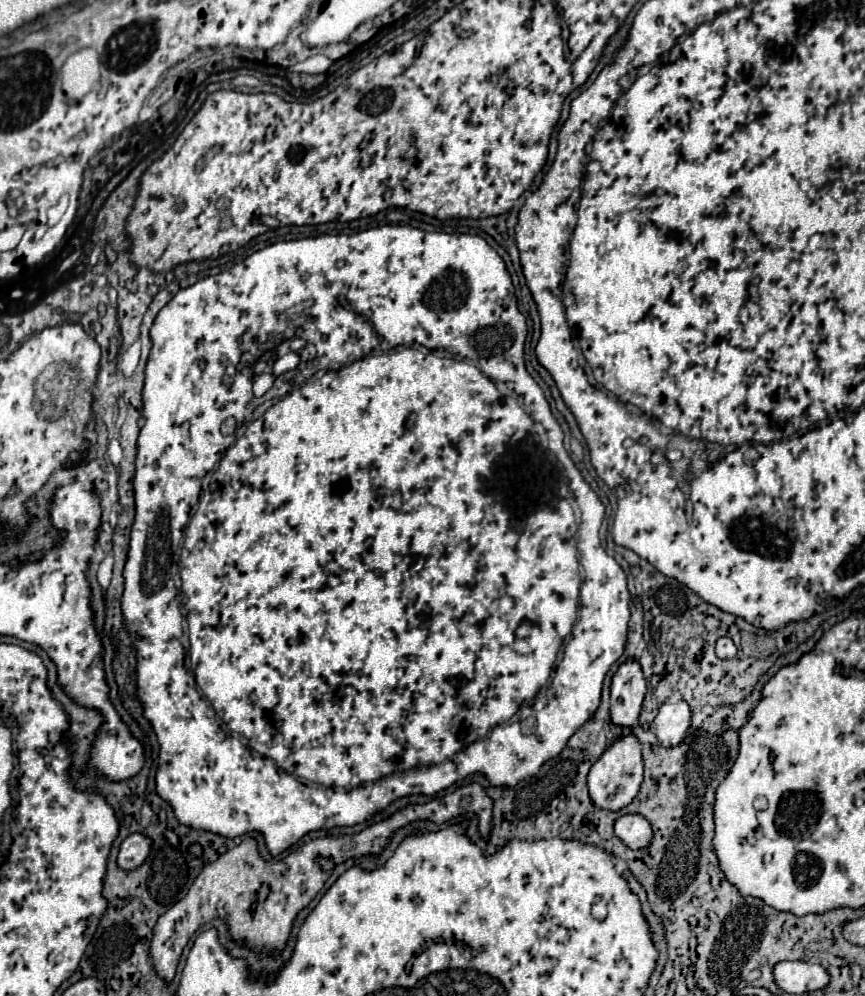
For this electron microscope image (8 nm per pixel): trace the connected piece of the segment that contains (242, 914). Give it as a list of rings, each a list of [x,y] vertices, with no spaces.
[[[466,784],[456,788],[454,792],[434,798],[426,804],[410,804],[398,812],[394,812],[390,818],[380,820],[368,828],[364,828],[358,834],[352,836],[324,836],[310,840],[302,844],[298,850],[288,854],[282,860],[266,862],[258,852],[258,842],[254,838],[244,838],[238,846],[222,854],[216,862],[202,868],[194,884],[190,886],[188,894],[176,902],[166,914],[162,914],[154,926],[154,938],[150,946],[150,954],[154,960],[154,966],[158,974],[164,980],[172,980],[176,974],[176,966],[180,960],[180,954],[184,946],[188,944],[190,936],[208,920],[214,916],[222,916],[228,922],[230,934],[234,940],[244,938],[252,948],[260,948],[266,954],[272,950],[282,950],[288,936],[292,920],[296,918],[296,912],[300,912],[308,902],[320,892],[324,886],[324,880],[330,876],[332,868],[340,862],[346,862],[348,858],[358,858],[370,852],[382,852],[388,844],[390,834],[412,822],[412,820],[432,820],[432,822],[446,822],[450,818],[456,818],[460,814],[474,812],[480,818],[480,832],[486,838],[490,832],[490,816],[492,816],[492,800],[486,794],[486,790],[478,784]]]

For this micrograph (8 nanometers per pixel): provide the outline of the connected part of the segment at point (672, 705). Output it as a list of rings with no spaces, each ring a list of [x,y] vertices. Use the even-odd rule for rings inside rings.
[[[684,700],[680,702],[664,702],[658,708],[658,714],[654,718],[656,736],[662,742],[662,746],[674,746],[680,744],[690,728],[690,708]]]

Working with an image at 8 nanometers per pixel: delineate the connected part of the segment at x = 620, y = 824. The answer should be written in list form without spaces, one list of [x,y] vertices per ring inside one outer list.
[[[624,814],[614,824],[614,834],[628,846],[628,848],[646,848],[650,842],[650,824],[640,814]]]

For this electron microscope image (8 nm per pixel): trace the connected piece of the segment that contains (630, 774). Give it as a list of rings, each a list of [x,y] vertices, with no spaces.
[[[624,730],[612,742],[612,746],[592,764],[590,774],[588,774],[590,798],[594,800],[594,804],[598,808],[604,808],[604,810],[622,810],[638,794],[640,784],[642,784],[642,772],[644,772],[644,764],[642,764],[642,746],[640,746],[640,740],[630,730]]]

